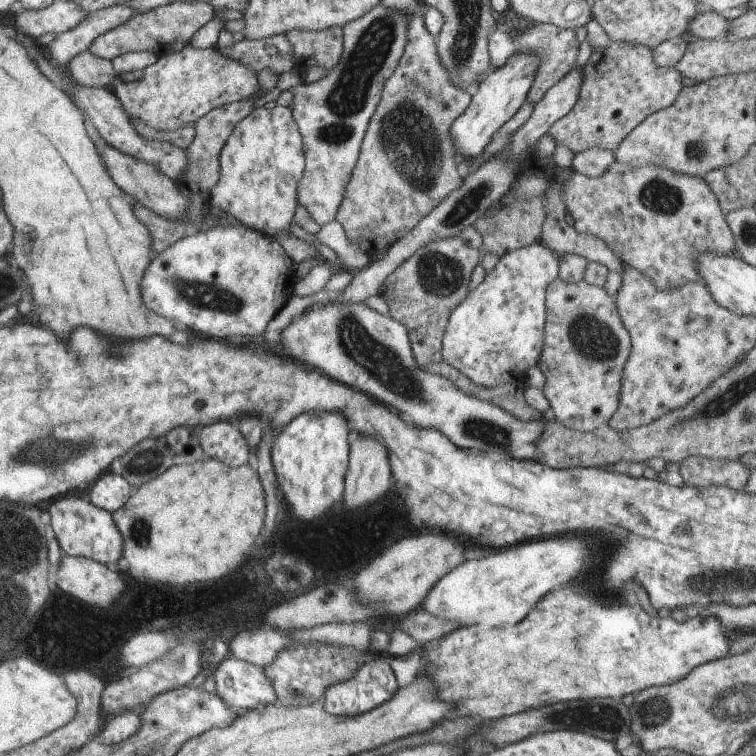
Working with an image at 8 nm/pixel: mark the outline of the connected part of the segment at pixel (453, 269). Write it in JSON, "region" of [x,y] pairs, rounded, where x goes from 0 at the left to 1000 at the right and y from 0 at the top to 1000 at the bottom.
{"region":[[[602,312],[567,323],[512,368],[504,392],[509,392],[517,405],[517,418],[541,434],[552,479],[560,487],[570,481],[573,468],[583,466],[589,450],[586,434],[591,434],[589,426],[594,426],[594,418],[602,410],[599,405],[618,394],[618,373],[631,344],[631,333],[618,325],[610,312]]]}

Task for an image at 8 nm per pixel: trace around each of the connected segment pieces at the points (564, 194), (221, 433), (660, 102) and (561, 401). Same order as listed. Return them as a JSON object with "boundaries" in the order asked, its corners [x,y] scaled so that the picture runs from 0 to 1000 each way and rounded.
{"boundaries":[[[[811,214],[795,235],[755,228],[750,238],[739,246],[739,257],[747,270],[747,283],[758,288],[761,307],[782,310],[798,317],[811,331],[811,336],[816,336],[816,341],[864,370],[869,384],[885,384],[888,378],[896,381],[911,373],[925,373],[922,357],[917,354],[917,336],[922,333],[972,339],[972,320],[959,294],[959,283],[951,275],[948,259],[940,254],[938,243],[930,235],[898,230],[869,217],[853,217],[840,222],[832,217]]],[[[284,558],[279,563],[263,566],[269,593],[274,598],[274,606],[292,608],[308,619],[327,616],[329,611],[337,611],[335,593],[329,582],[319,574],[319,569],[308,558]]],[[[779,26],[774,32],[774,40],[776,40],[774,53],[782,58],[782,74],[769,93],[771,111],[766,116],[766,130],[761,140],[747,151],[747,156],[739,156],[721,180],[731,183],[734,196],[753,196],[758,204],[774,201],[779,196],[795,196],[795,198],[813,201],[816,193],[832,180],[832,175],[837,175],[837,169],[843,169],[861,151],[893,135],[893,130],[903,119],[901,114],[903,101],[890,87],[866,85],[864,66],[856,61],[837,61],[832,56],[811,56],[808,48],[803,48],[803,42],[787,26]]],[[[739,368],[721,386],[721,431],[718,431],[718,463],[713,487],[721,500],[716,516],[726,532],[726,548],[734,558],[758,571],[782,571],[800,563],[819,537],[821,495],[829,474],[835,471],[835,444],[824,431],[813,392],[806,392],[798,381],[779,378],[776,373],[747,376]]]]}

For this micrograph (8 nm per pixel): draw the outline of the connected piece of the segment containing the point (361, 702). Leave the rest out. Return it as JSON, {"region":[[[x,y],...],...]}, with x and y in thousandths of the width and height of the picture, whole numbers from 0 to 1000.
{"region":[[[496,865],[480,881],[472,884],[464,899],[438,907],[438,913],[430,918],[430,926],[433,926],[430,934],[433,939],[438,939],[438,944],[446,944],[446,947],[472,947],[472,944],[491,942],[504,931],[515,929],[525,918],[525,913],[528,913],[528,897],[517,876],[512,873],[512,865]]]}

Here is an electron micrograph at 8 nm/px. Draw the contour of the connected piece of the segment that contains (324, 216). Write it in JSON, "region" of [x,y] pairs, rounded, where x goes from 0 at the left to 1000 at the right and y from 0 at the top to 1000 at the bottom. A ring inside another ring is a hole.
{"region":[[[507,5],[485,21],[459,32],[454,40],[456,63],[451,82],[422,108],[398,108],[393,116],[382,119],[388,124],[382,143],[390,151],[406,196],[406,228],[396,241],[396,270],[422,299],[448,286],[448,275],[464,243],[464,230],[475,220],[491,159],[507,135],[512,106],[517,106],[530,87],[541,56],[538,24]]]}

